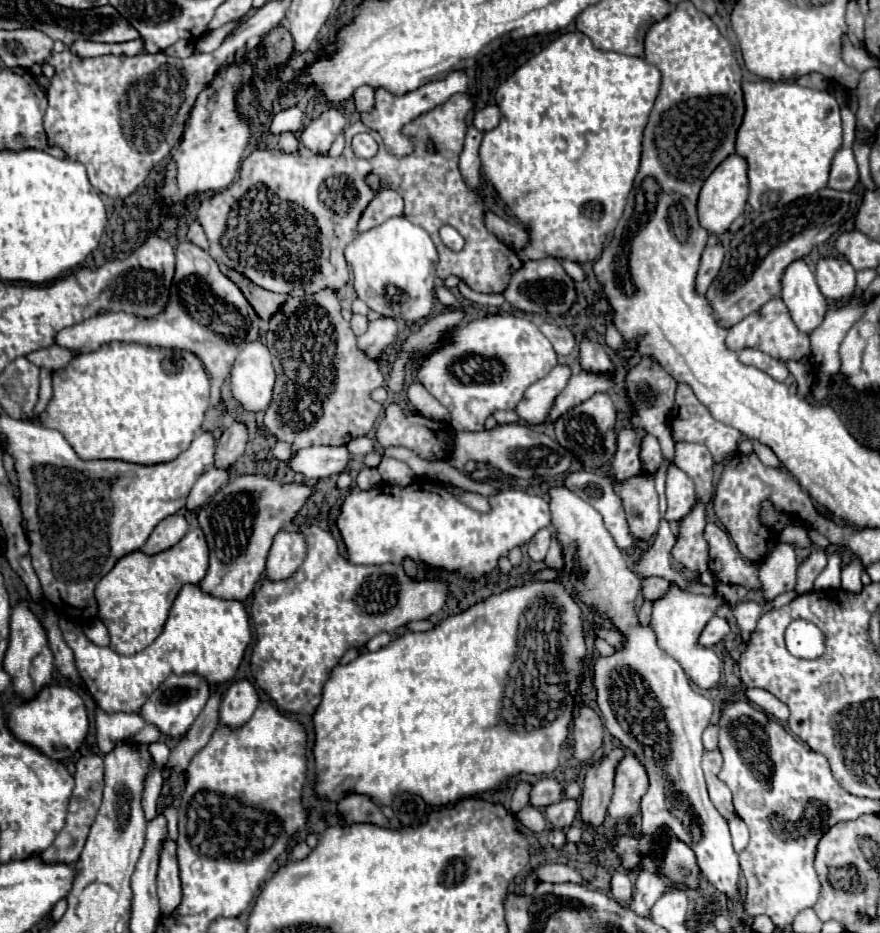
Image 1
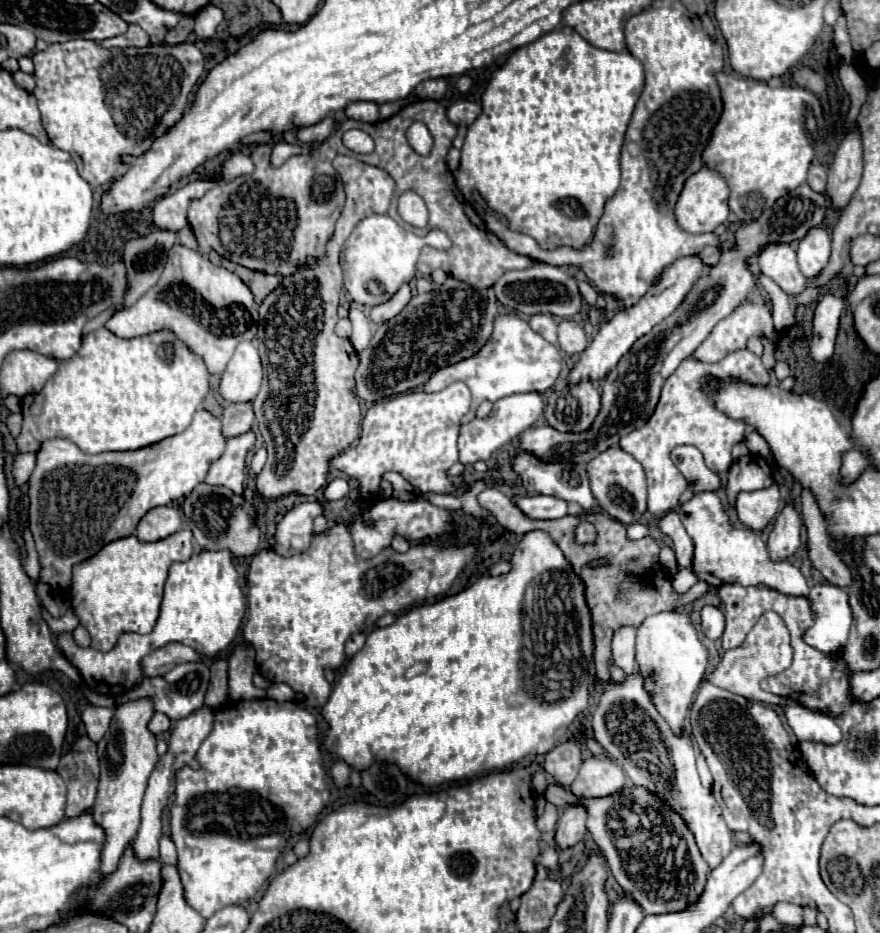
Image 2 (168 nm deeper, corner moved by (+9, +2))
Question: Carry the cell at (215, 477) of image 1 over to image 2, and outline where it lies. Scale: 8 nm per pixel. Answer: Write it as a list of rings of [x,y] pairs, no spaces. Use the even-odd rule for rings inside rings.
[[[243,433],[235,439],[229,439],[225,445],[223,455],[209,465],[207,477],[203,483],[207,485],[223,485],[237,495],[243,495],[243,481],[245,481],[245,457],[247,451],[255,443],[255,433]]]

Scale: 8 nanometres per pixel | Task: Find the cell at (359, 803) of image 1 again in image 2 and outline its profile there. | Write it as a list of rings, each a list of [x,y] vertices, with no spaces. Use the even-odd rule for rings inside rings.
[[[337,761],[331,767],[331,777],[333,777],[333,783],[337,787],[347,787],[349,785],[349,773],[351,773],[351,769],[343,761]]]

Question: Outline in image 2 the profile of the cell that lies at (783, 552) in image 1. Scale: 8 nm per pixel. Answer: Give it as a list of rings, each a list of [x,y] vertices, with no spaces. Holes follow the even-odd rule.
[[[787,505],[777,515],[775,527],[767,539],[767,553],[769,553],[771,561],[785,561],[799,549],[799,545],[801,545],[799,529],[801,529],[799,515],[793,505]]]

